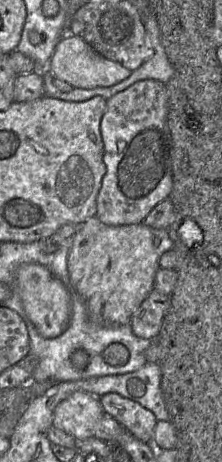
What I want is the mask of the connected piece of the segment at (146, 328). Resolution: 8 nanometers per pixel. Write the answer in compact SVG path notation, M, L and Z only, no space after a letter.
M153 290L143 300L131 319L133 333L139 338L156 339L169 305L169 295Z

